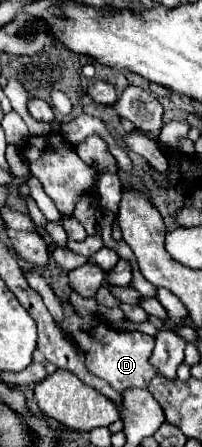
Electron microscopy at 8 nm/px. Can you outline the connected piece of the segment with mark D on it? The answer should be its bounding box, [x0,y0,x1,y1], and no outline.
[62,300,156,392]

